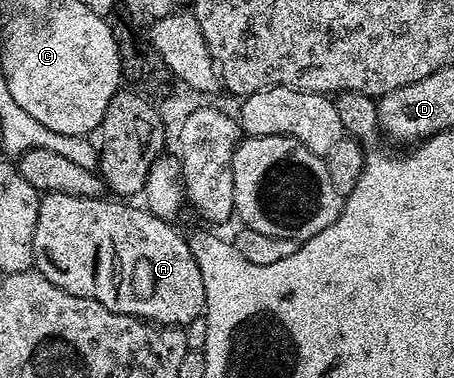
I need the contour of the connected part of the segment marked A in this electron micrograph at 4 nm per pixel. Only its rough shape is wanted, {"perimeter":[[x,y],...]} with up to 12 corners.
{"perimeter":[[44,194],[34,270],[113,313],[204,314],[186,238],[146,206]]}

